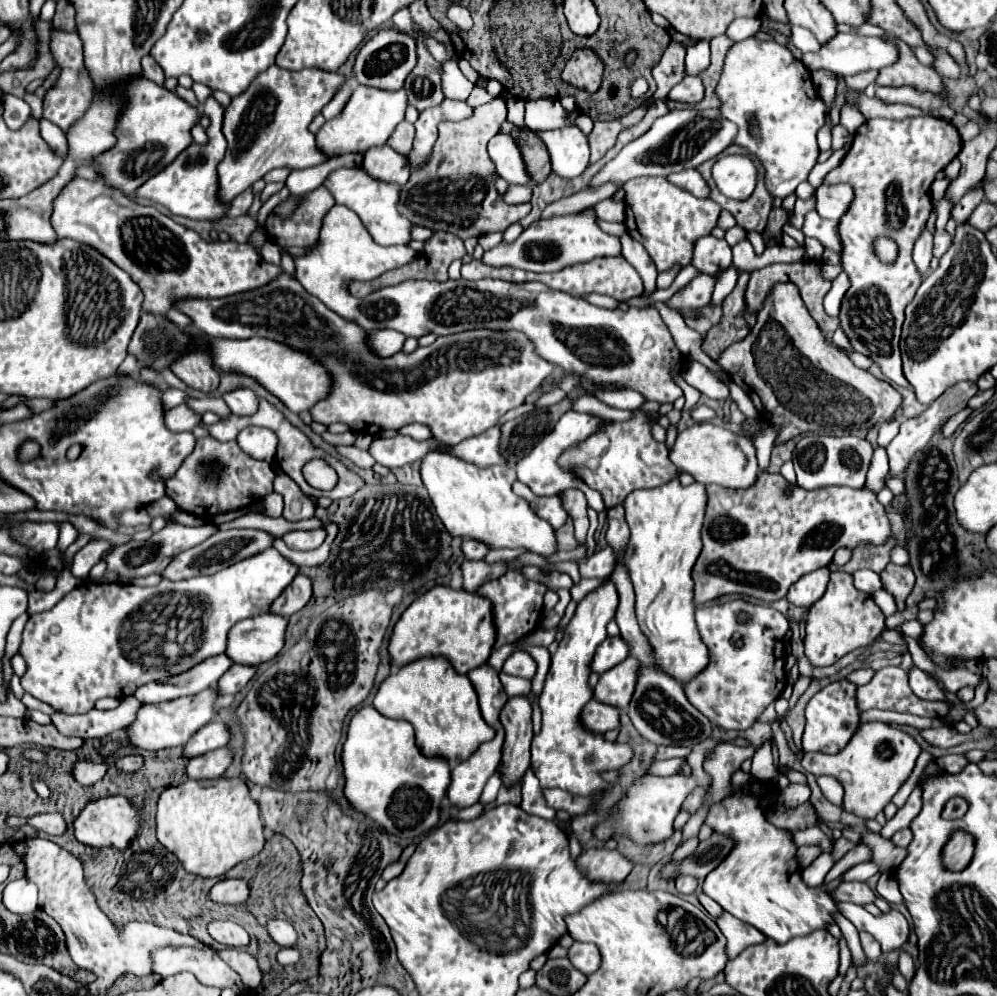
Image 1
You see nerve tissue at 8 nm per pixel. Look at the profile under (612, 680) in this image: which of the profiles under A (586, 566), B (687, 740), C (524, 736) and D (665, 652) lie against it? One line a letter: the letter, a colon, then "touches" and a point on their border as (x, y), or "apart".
A: apart
B: touches (634, 679)
C: apart
D: apart

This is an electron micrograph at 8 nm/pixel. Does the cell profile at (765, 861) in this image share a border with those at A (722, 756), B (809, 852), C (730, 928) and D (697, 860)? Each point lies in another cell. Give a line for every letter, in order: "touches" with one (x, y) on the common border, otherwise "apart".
A: touches (730, 789)
B: touches (796, 859)
C: touches (746, 922)
D: touches (725, 855)

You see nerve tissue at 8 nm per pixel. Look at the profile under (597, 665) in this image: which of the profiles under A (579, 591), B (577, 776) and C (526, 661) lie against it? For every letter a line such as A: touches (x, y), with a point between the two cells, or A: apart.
A: apart
B: touches (594, 654)
C: apart

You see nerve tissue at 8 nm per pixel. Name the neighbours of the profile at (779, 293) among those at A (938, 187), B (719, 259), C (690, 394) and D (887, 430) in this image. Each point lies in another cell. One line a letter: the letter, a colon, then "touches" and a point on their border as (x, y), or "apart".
A: apart
B: apart
C: apart
D: touches (885, 421)

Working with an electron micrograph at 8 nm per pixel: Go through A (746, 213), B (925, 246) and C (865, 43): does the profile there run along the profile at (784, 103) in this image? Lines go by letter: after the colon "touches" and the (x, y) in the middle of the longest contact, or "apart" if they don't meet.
A: touches (764, 183)
B: apart
C: touches (804, 66)

